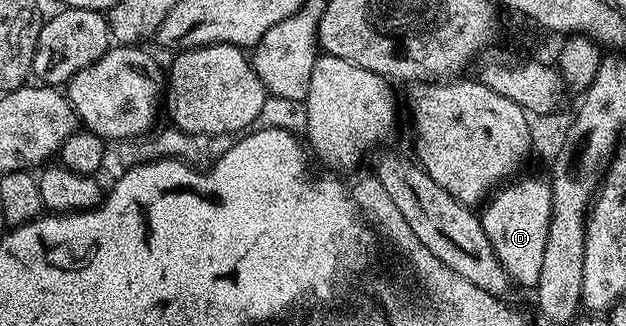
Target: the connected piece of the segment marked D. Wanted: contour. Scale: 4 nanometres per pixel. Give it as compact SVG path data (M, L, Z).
M519 177L499 186L487 198L479 219L482 231L486 231L486 239L490 239L490 247L494 247L494 255L498 255L498 263L502 263L509 280L532 291L541 278L542 258L545 257L547 232L550 231L552 186L540 177Z

